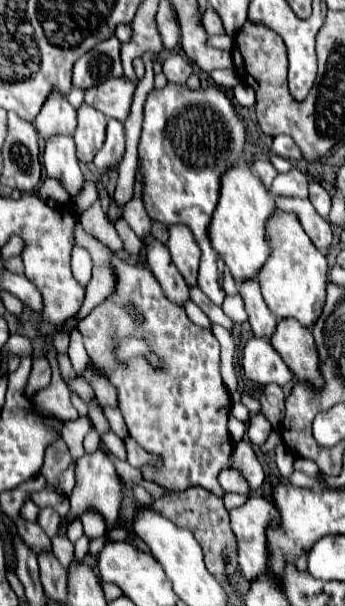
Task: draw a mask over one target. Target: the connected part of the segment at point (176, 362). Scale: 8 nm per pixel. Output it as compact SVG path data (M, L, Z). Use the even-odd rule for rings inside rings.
M111 254L111 270L115 274L117 286L115 292L109 294L99 306L95 306L81 322L79 322L79 332L83 334L85 350L89 354L89 360L101 370L109 370L109 382L117 388L117 398L119 398L119 410L125 418L129 436L149 454L159 456L159 464L145 464L141 466L143 480L153 482L157 486L167 488L169 492L181 492L187 490L189 486L203 486L209 492L217 494L223 498L225 490L219 484L219 472L225 468L233 466L233 440L227 430L227 418L231 410L231 396L229 390L225 388L221 374L219 374L219 342L217 338L193 324L183 306L177 306L169 302L157 278L153 272L143 266L143 264L125 264L117 254ZM123 306L131 306L137 310L137 316L141 318L141 326L133 320L133 314L129 310L123 310ZM129 334L141 334L149 342L151 352L159 358L161 366L155 368L147 358L133 358L129 366L117 366L113 362L113 338L127 338Z

